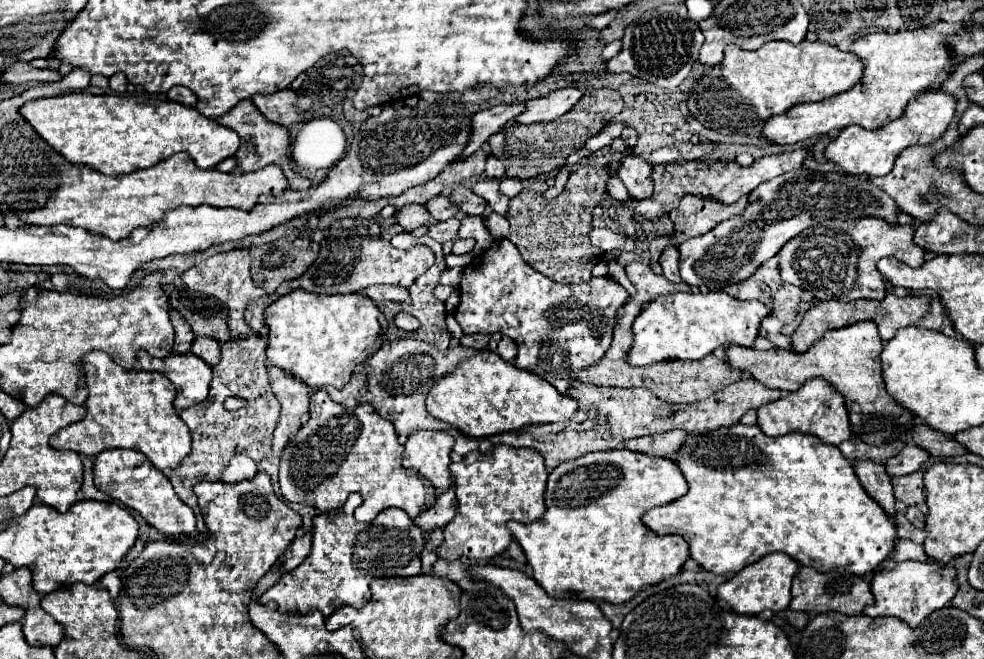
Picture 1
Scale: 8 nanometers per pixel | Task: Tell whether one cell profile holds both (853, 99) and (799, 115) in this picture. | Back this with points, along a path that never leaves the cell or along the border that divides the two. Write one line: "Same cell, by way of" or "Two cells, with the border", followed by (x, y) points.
Same cell, by way of (825, 112)

